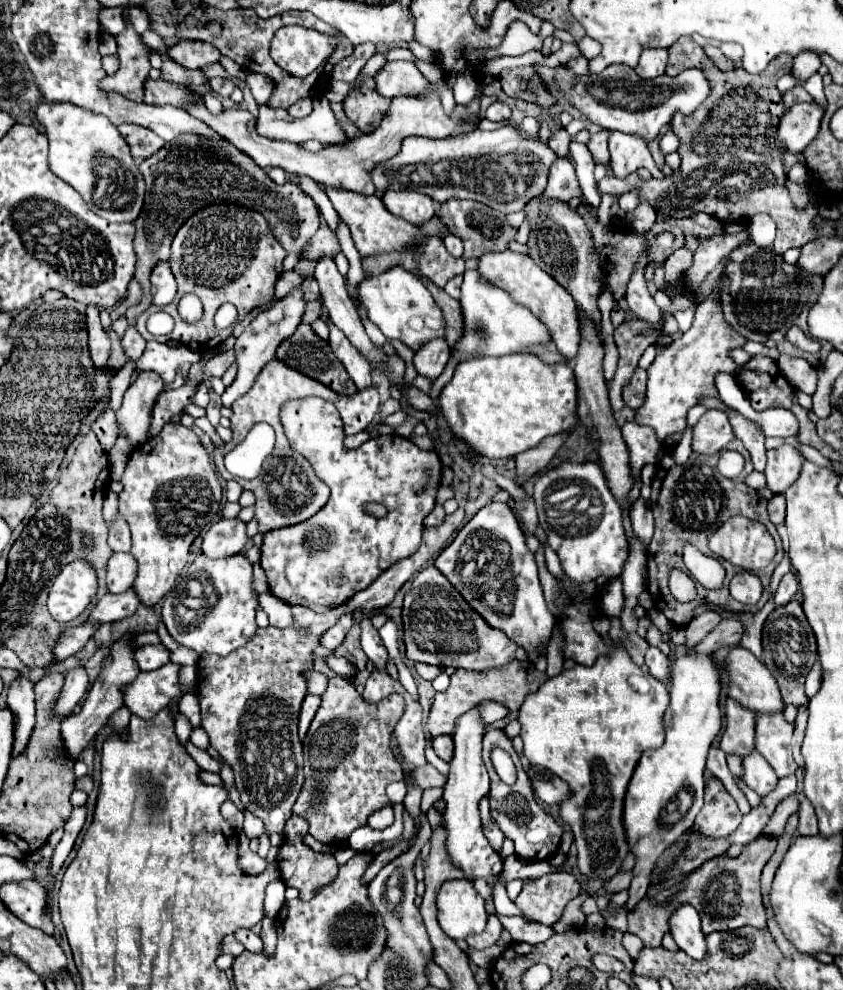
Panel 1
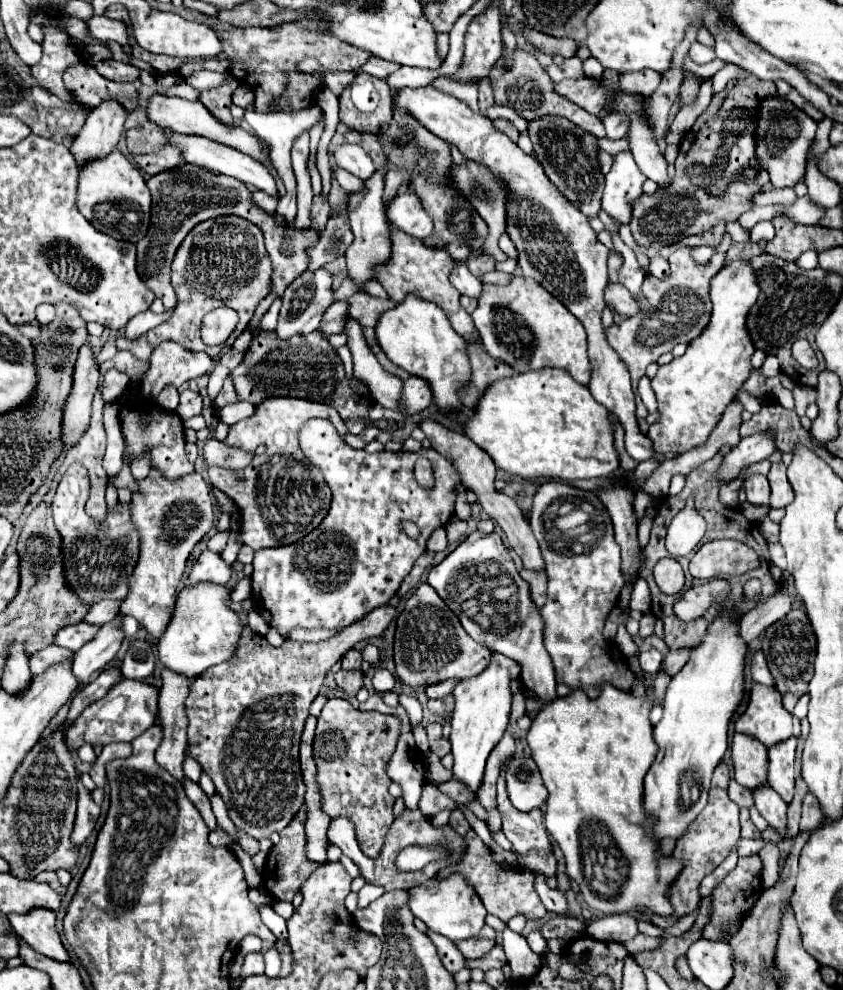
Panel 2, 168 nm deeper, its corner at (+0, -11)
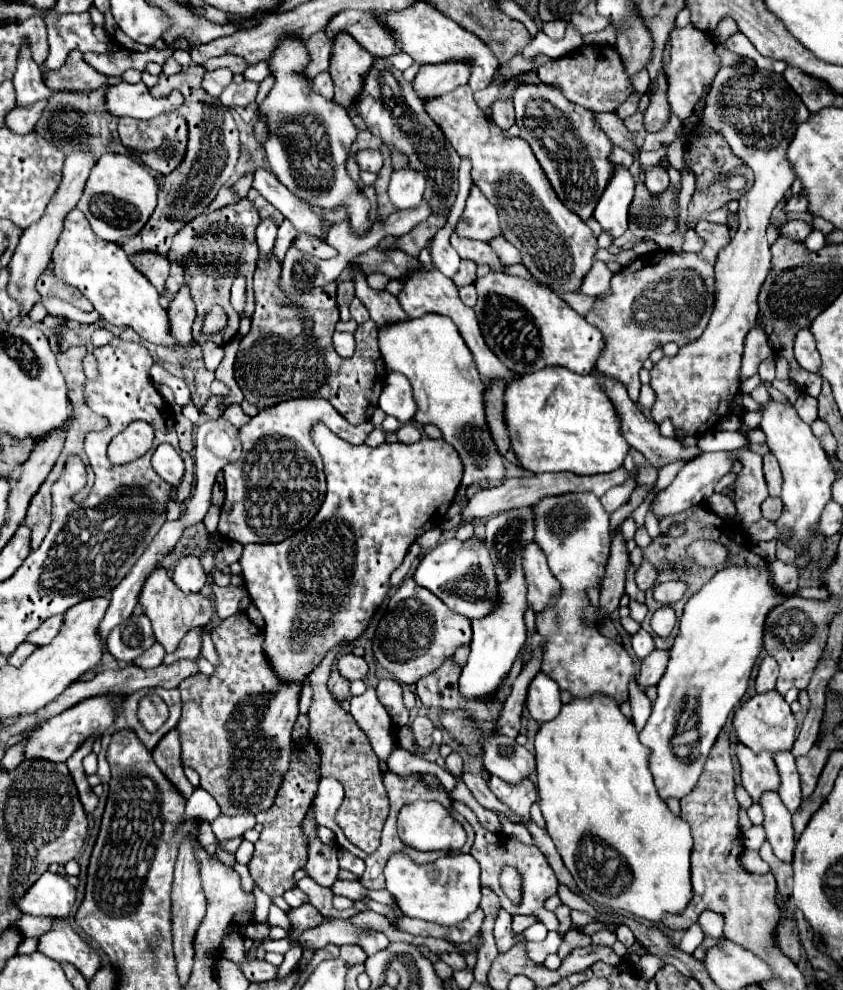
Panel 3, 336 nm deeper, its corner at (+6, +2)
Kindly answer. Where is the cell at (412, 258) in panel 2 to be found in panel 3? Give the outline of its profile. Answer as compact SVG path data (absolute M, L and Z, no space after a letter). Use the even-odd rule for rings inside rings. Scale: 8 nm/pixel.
M432 269L432 271L426 271L426 273L414 273L412 277L408 277L404 281L404 291L398 295L398 301L402 305L402 309L412 317L422 317L426 313L438 313L438 315L446 315L454 321L454 325L458 327L464 343L468 345L468 349L472 351L474 359L476 359L476 365L480 369L480 375L482 379L488 383L488 381L504 381L504 385L510 385L518 375L514 375L512 371L508 371L502 361L488 349L488 345L484 343L482 339L482 333L480 333L480 327L478 327L478 321L476 321L476 315L470 307L466 307L460 297L458 297L458 289L456 285L452 283L452 279L444 277L440 271Z

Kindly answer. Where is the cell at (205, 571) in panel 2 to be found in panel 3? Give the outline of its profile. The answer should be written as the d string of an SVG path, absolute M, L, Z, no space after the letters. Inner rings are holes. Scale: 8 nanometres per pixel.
M182 557L178 561L178 565L174 567L172 573L172 581L176 583L176 587L184 593L200 593L202 587L206 585L206 573L202 569L202 563L198 557Z

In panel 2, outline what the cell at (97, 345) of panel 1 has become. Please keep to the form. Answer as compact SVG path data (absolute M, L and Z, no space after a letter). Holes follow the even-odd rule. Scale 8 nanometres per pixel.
M90 344L80 348L80 356L74 366L74 388L64 402L64 424L62 424L62 446L76 444L90 424L92 398L98 390L100 366Z

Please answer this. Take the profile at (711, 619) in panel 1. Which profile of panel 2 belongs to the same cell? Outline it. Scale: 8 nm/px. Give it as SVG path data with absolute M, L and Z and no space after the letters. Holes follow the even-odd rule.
M682 648L682 650L670 650L670 654L664 658L662 666L668 670L670 676L674 676L676 672L680 672L680 668L688 662L690 658L690 650L688 648Z

